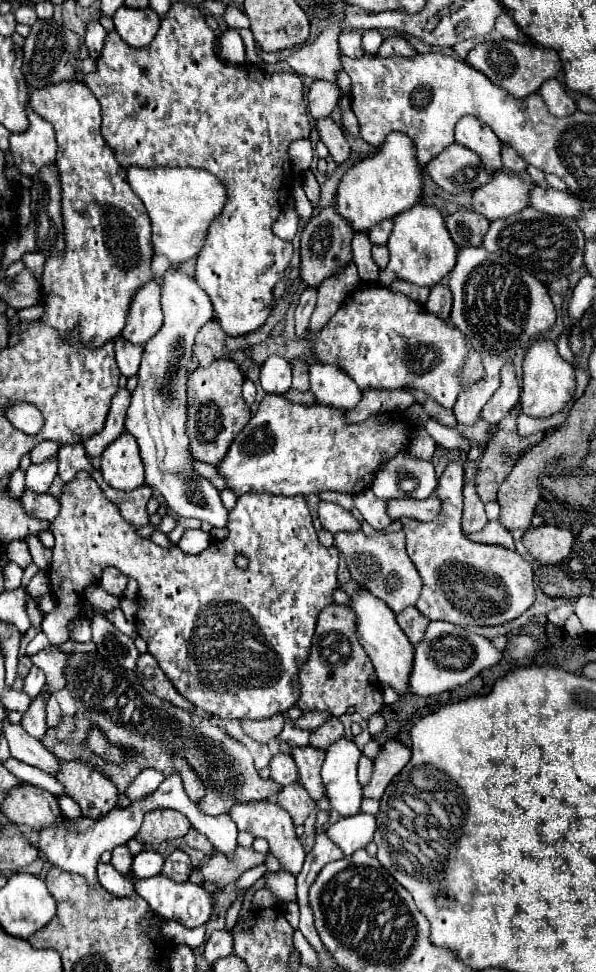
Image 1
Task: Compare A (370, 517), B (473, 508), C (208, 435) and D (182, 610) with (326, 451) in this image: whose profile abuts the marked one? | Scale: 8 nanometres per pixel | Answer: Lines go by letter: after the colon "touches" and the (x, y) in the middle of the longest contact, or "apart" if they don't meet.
A: touches (362, 492)
B: apart
C: touches (233, 440)
D: touches (272, 493)

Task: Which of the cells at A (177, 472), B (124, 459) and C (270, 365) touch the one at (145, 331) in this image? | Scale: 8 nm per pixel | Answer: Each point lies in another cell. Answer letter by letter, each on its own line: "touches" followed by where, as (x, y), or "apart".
A: touches (162, 315)
B: apart
C: apart

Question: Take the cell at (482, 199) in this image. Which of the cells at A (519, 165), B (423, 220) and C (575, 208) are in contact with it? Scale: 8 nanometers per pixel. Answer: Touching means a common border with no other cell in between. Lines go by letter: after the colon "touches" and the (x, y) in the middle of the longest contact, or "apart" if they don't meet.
A: touches (511, 172)
B: apart
C: touches (530, 195)

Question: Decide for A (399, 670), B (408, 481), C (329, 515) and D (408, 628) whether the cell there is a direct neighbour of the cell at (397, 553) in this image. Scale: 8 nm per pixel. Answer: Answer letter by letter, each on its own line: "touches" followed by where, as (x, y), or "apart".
A: touches (379, 599)
B: apart
C: touches (347, 531)
D: touches (404, 609)

